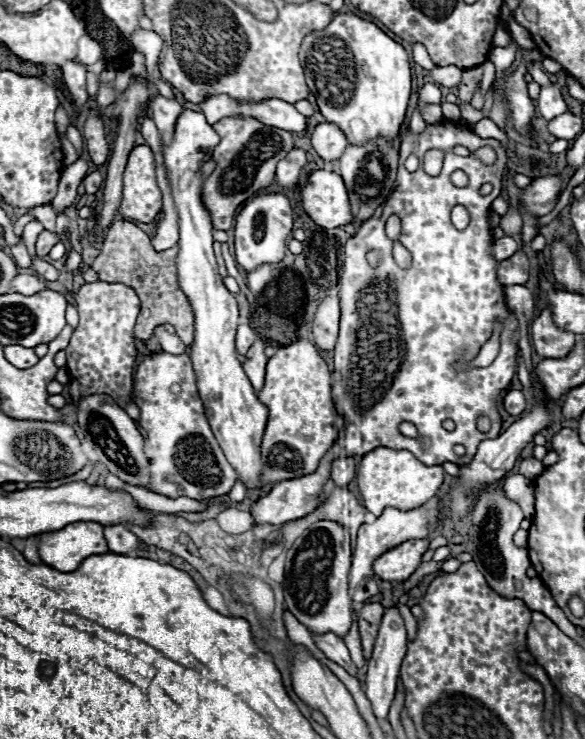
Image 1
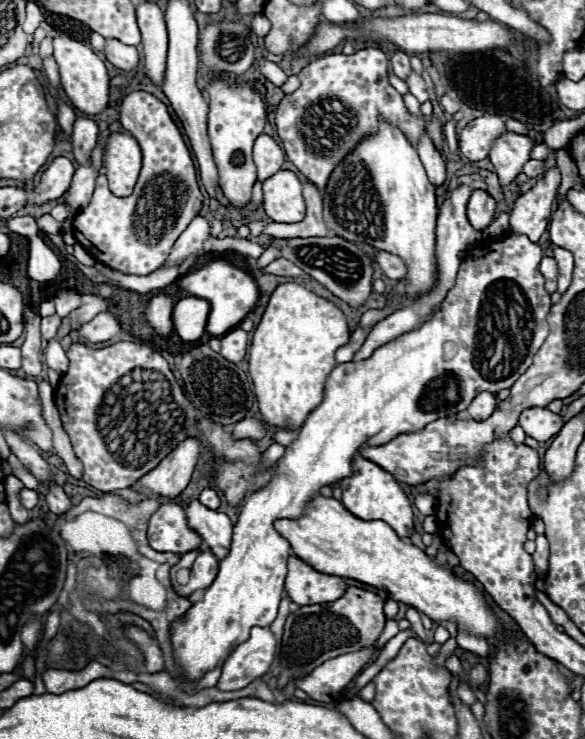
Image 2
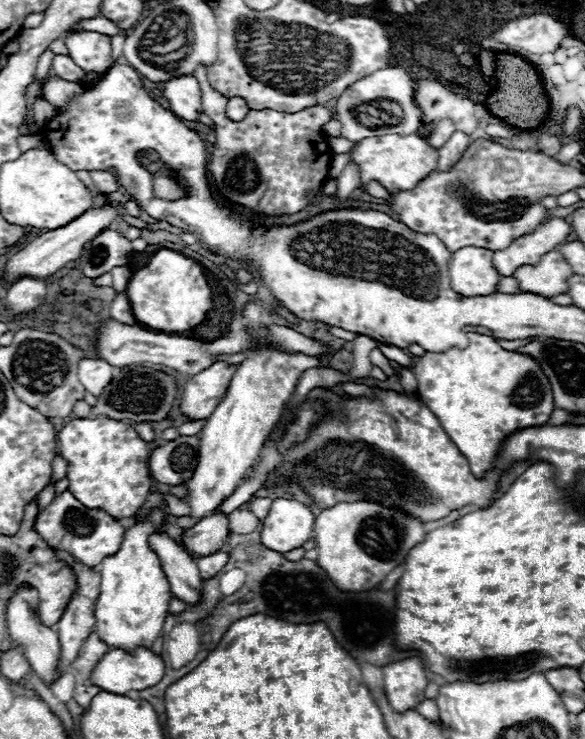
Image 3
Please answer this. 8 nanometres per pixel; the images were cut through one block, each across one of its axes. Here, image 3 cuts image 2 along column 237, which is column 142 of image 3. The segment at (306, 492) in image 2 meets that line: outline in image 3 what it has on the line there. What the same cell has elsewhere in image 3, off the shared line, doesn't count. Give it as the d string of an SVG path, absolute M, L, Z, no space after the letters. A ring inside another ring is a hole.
M154 510L148 520L126 530L120 550L114 556L108 556L100 562L100 594L94 604L94 632L110 648L120 648L132 654L138 646L150 648L162 634L172 592L158 556L148 546L148 536L154 530L160 530L162 522L162 510Z

